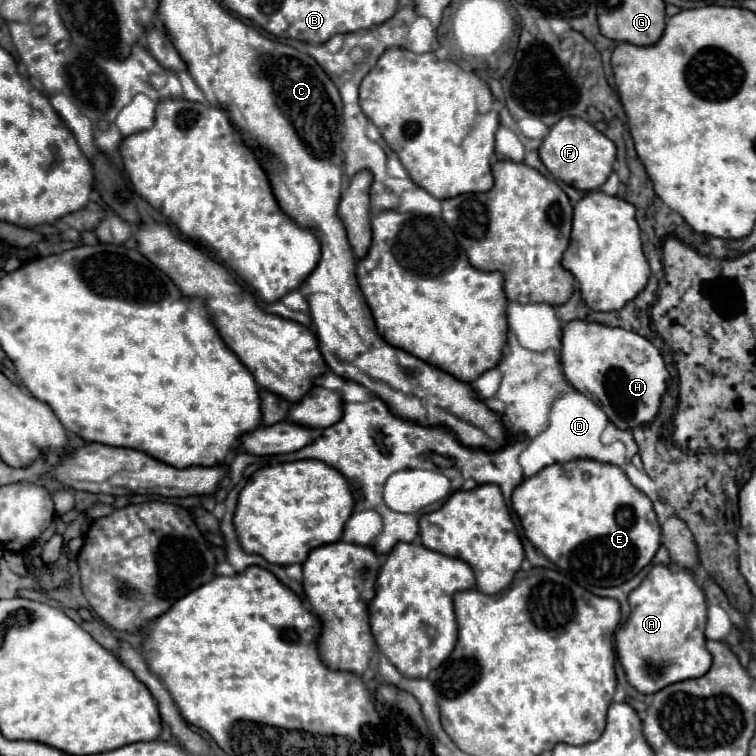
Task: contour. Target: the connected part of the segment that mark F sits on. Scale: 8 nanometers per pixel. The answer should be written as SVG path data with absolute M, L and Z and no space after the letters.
M566 116L558 124L554 124L538 152L540 152L540 160L556 180L562 180L584 192L598 190L608 180L612 172L612 164L616 160L614 142L606 138L602 132L598 132L586 120L574 116Z

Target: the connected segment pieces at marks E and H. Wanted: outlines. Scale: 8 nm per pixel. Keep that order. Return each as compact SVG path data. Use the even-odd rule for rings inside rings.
M572 460L572 462L566 462L564 466L562 464L552 464L552 466L546 466L544 470L540 470L538 474L534 474L532 478L526 478L516 490L514 490L514 496L512 496L512 508L514 512L520 516L520 522L522 522L522 528L524 528L524 534L526 538L548 558L552 560L558 568L570 572L576 582L580 586L602 586L602 588L608 588L608 586L620 586L624 584L626 580L634 578L644 566L648 566L656 554L656 550L660 548L660 538L662 538L662 530L660 530L660 524L656 520L656 512L652 508L652 502L640 492L636 490L630 480L626 478L624 470L620 470L618 466L612 466L612 464L604 464L604 462L596 462L596 460Z
M574 320L564 324L562 328L562 370L568 376L568 380L574 384L574 388L578 388L578 392L582 392L584 396L588 396L590 400L598 402L600 408L606 412L608 420L620 428L620 430L634 430L638 426L646 426L650 424L660 408L660 398L666 392L668 386L668 370L664 366L664 360L658 352L658 348L648 342L646 338L642 338L636 332L624 330L624 328L612 328L612 326L604 326L604 324L596 324L596 322L582 322L582 320ZM634 350L640 350L646 356L646 362L636 364L630 360L630 354Z

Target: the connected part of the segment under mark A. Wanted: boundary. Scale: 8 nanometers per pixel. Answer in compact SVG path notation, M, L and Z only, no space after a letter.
M652 566L642 584L632 590L628 602L632 614L616 632L616 654L630 686L640 694L656 694L670 684L700 678L710 670L712 656L704 646L704 592L696 586L690 572L672 572L668 566Z

